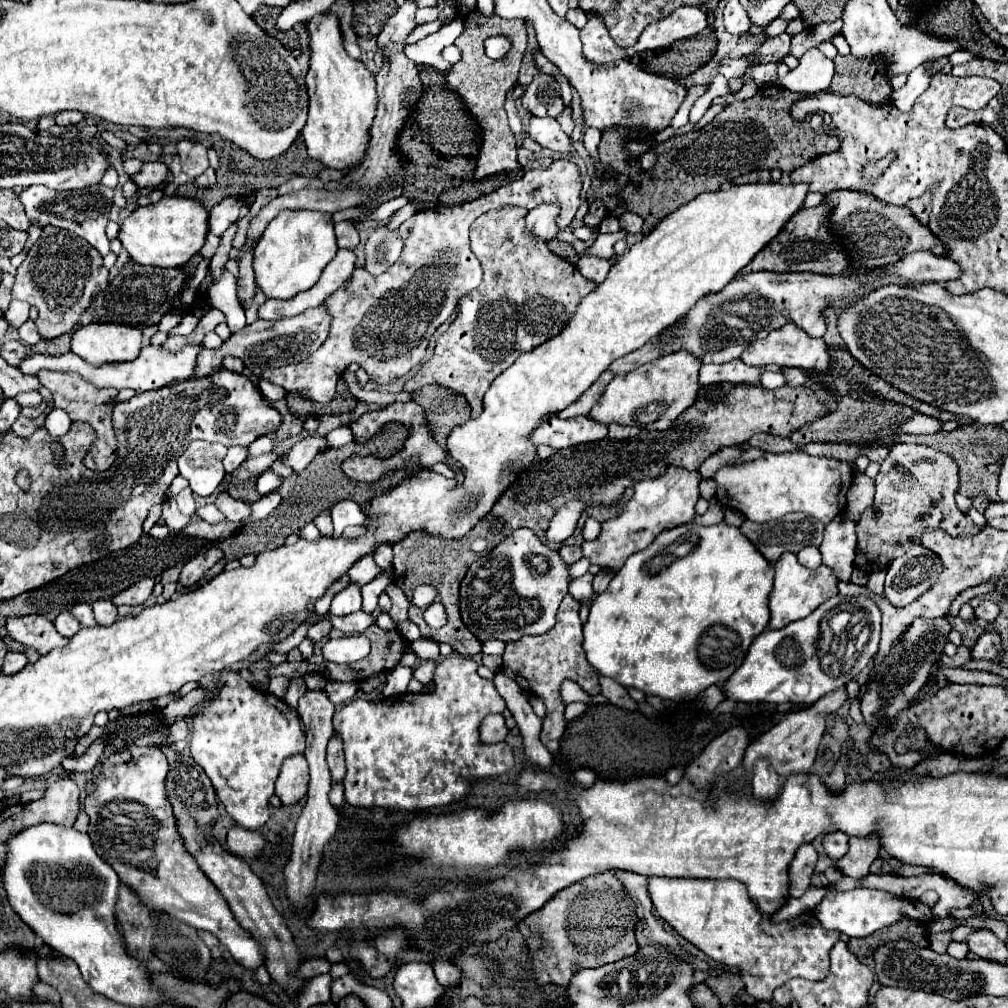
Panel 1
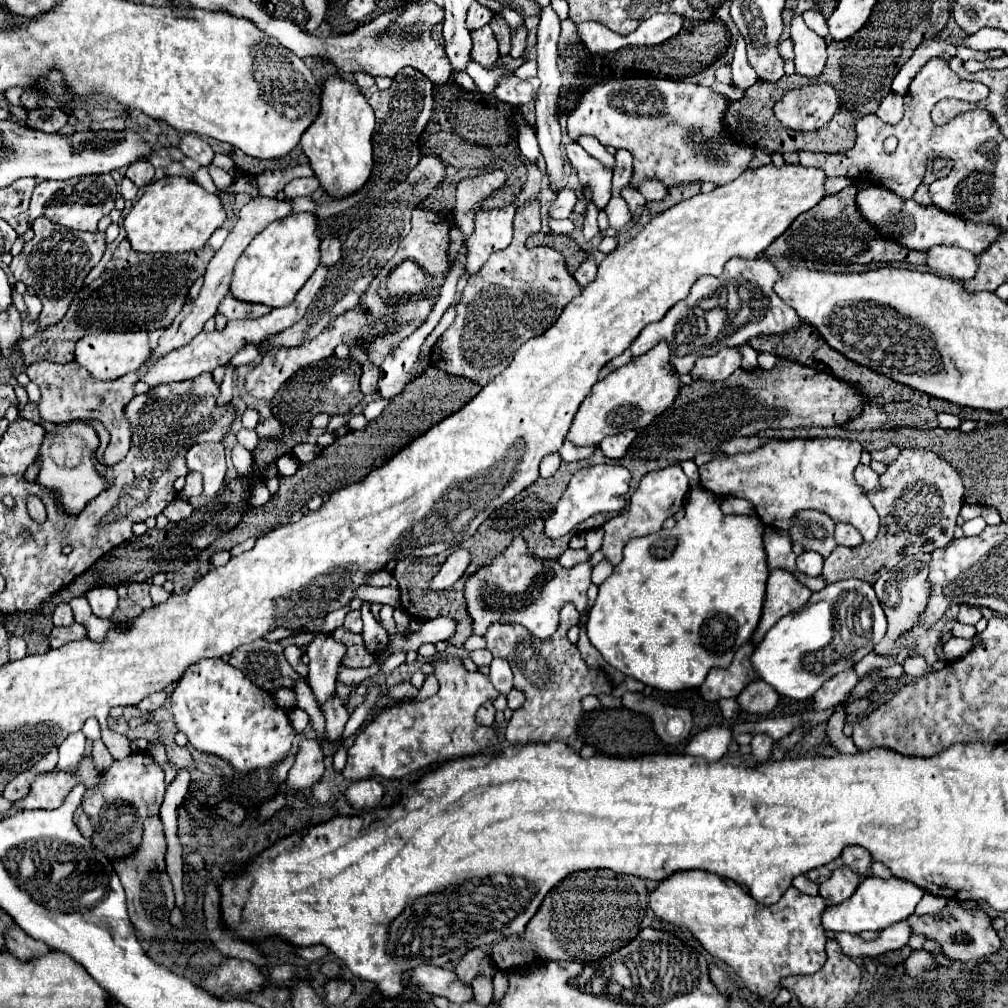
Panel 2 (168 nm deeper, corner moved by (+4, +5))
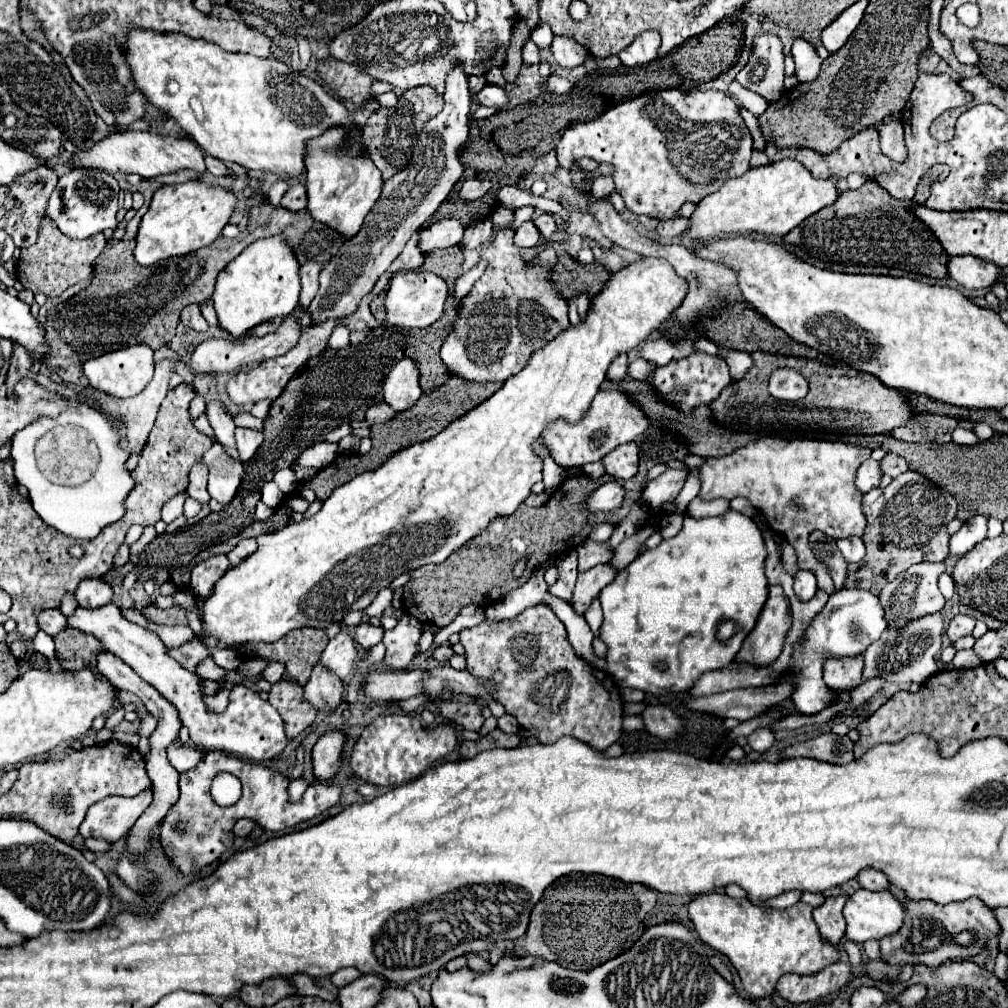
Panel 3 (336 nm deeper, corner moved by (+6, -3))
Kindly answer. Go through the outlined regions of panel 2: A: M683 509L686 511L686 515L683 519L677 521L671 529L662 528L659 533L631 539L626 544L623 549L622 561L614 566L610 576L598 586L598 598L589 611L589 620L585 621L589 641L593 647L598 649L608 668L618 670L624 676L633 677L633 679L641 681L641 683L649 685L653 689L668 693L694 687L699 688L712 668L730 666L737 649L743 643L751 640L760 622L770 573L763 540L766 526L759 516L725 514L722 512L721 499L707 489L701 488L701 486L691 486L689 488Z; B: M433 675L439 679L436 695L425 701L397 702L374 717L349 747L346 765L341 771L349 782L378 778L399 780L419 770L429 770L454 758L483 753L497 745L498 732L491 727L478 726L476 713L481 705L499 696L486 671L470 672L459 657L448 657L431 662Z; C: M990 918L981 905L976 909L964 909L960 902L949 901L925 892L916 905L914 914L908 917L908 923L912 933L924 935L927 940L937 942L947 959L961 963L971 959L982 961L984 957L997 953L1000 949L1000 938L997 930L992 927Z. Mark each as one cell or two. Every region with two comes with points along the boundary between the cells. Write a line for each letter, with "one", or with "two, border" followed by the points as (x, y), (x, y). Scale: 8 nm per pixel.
A: one
B: one
C: two, border (949, 902), (936, 912), (923, 915), (914, 914)

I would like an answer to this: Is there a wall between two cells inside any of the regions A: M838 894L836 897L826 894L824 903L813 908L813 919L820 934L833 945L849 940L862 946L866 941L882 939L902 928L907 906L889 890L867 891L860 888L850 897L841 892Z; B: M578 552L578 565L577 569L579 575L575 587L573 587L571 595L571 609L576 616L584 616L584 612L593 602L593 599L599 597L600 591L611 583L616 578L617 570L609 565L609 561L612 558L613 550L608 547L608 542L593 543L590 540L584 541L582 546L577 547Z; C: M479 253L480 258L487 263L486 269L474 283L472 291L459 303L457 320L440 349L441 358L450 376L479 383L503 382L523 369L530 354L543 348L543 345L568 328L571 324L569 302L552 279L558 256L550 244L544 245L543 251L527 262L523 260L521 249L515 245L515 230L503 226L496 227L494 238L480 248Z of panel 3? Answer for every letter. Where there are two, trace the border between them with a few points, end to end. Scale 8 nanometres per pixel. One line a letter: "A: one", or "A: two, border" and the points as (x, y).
A: two, border (849, 897), (845, 901), (842, 910), (845, 920), (844, 939)
B: two, border (608, 563), (598, 563), (579, 572)
C: one

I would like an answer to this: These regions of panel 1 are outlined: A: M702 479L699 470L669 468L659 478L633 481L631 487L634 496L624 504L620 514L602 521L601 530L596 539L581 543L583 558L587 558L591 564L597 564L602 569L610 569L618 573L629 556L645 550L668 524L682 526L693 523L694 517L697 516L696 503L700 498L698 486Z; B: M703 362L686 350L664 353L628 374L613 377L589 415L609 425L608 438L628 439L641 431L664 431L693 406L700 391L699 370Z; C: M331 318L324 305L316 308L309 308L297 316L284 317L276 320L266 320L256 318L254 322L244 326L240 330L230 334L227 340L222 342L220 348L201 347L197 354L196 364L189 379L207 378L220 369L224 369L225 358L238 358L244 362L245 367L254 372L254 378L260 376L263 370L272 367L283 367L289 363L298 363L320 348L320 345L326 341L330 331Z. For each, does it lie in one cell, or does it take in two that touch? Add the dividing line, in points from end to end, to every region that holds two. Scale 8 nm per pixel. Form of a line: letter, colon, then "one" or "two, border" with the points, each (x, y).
A: one
B: two, border (609, 425), (613, 422), (622, 422), (625, 425), (635, 425), (641, 430)
C: one

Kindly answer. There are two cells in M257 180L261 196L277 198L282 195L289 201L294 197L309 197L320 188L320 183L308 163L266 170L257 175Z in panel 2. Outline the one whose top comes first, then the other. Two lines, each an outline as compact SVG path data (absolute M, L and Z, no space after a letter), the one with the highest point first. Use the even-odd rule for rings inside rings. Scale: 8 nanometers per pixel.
M303 163L295 167L263 171L263 173L257 175L257 183L259 183L261 196L277 198L282 195L283 189L293 179L311 176L314 176L314 171L312 171L308 163Z
M315 176L297 178L286 185L285 189L283 189L282 197L289 201L294 197L309 197L318 188L320 188L320 183Z

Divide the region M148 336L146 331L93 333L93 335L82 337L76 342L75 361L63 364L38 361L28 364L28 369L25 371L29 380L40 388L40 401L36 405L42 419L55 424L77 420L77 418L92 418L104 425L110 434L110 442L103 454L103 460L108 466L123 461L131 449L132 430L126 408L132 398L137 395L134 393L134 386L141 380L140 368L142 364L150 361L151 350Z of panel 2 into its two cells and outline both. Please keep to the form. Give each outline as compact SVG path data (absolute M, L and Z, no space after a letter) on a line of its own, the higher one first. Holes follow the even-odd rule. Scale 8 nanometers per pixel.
M124 332L124 333L93 333L91 336L82 337L76 342L75 360L86 368L92 377L100 381L112 381L140 370L142 364L150 361L150 345L148 332Z
M38 361L28 364L27 373L30 381L40 388L40 401L36 403L42 419L50 423L69 422L77 418L98 420L110 434L110 442L104 451L103 460L108 466L116 465L128 455L132 445L131 422L127 416L127 405L134 393L134 386L141 380L141 371L133 371L112 381L100 381L92 377L89 371L77 361L56 364L49 361Z

